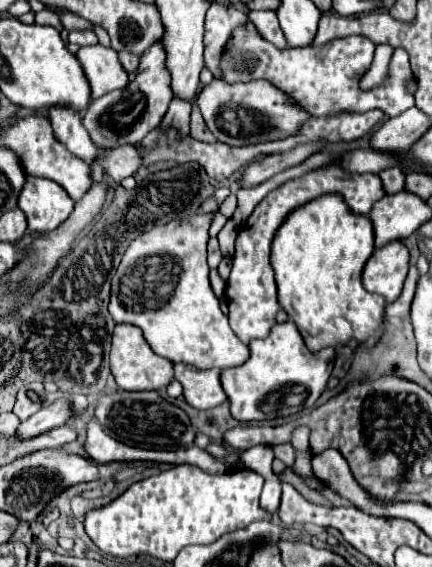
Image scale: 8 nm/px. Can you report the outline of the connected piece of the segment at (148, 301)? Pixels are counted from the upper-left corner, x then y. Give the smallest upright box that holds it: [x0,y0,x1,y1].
[108,212,250,370]

